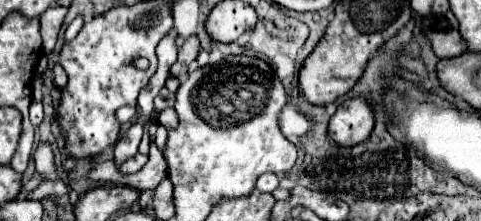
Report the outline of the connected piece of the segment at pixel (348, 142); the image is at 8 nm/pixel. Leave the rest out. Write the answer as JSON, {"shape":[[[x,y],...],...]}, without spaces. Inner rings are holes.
{"shape":[[[348,99],[338,105],[336,113],[330,119],[328,135],[340,147],[354,147],[370,137],[374,127],[372,109],[364,99]]]}

